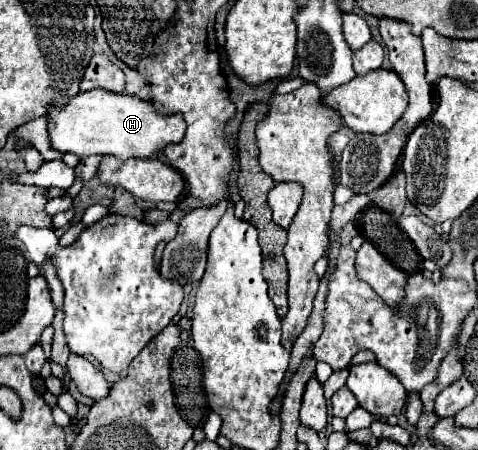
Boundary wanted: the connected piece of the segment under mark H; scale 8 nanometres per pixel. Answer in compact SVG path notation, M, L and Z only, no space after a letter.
M92 89L86 93L78 93L68 99L66 105L48 105L48 137L52 149L60 153L74 153L78 157L90 155L112 155L120 161L130 157L154 157L168 143L178 143L184 135L184 119L182 115L160 115L146 101L110 93L104 89Z

